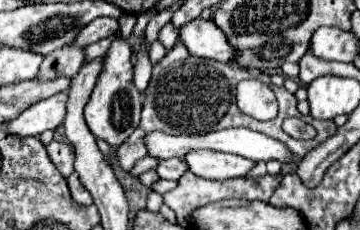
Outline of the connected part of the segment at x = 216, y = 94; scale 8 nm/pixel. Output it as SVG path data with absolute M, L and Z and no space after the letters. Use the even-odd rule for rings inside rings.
M178 41L174 45L174 49L168 51L166 57L152 69L150 85L144 91L146 99L144 99L140 127L130 135L130 139L126 139L116 149L116 157L118 157L120 167L130 171L136 165L138 159L148 155L148 149L144 147L144 135L148 131L164 131L164 133L170 133L170 135L204 135L204 133L226 129L226 127L248 127L252 131L266 133L274 139L280 139L298 157L304 157L308 151L312 151L316 145L320 145L324 139L328 139L332 133L336 133L334 121L322 121L322 119L312 119L312 117L300 115L300 111L296 109L296 103L298 103L296 97L292 93L288 93L284 87L276 87L272 83L268 83L268 85L276 93L276 99L278 99L278 105L280 105L278 117L274 121L256 121L252 117L246 117L238 109L236 95L234 95L238 81L242 81L244 77L248 77L248 73L242 67L234 67L234 65L228 65L228 63L218 63L218 61L212 61L212 59L194 57ZM286 117L302 117L306 123L314 125L318 135L310 141L292 139L290 135L286 135L282 131L282 119L286 119Z

